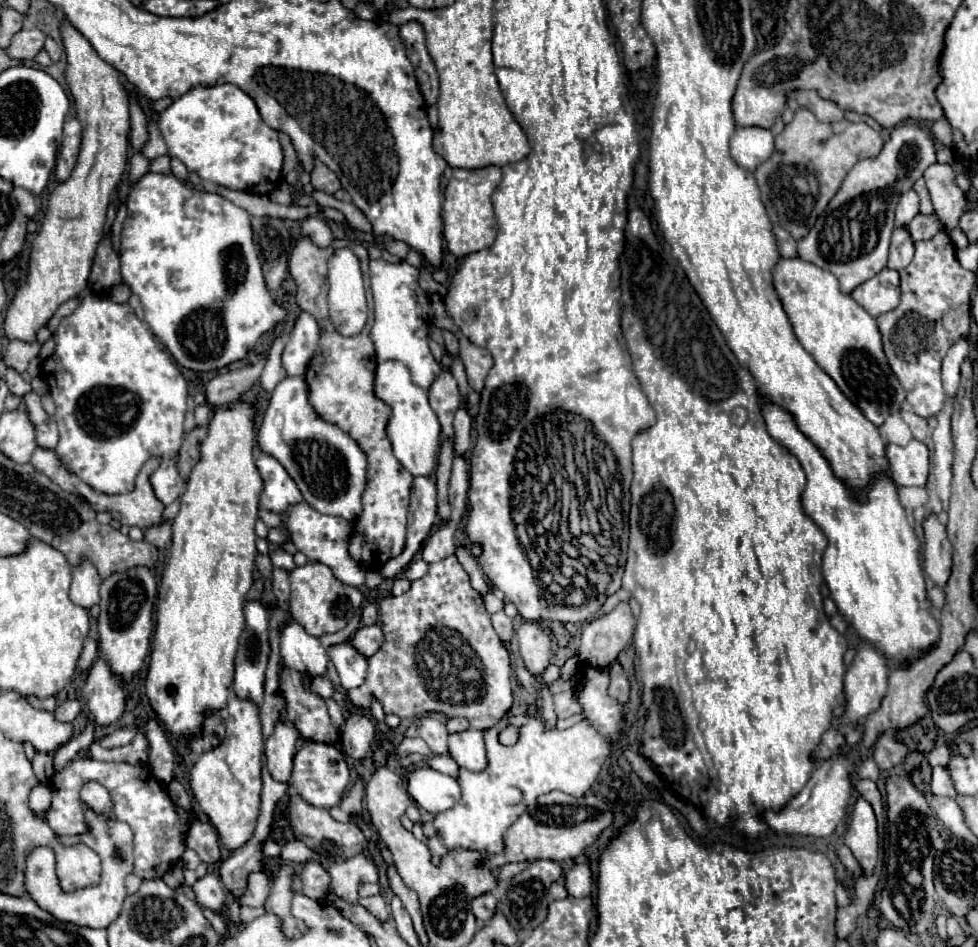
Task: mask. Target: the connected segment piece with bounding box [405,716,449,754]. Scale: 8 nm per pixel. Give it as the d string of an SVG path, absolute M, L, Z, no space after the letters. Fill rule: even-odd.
M417 718L405 732L405 736L419 736L423 738L429 748L433 750L433 754L447 754L447 732L446 725L435 718Z

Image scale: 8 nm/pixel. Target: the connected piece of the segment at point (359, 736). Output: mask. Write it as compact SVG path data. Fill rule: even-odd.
M361 712L351 714L341 728L341 744L349 758L365 760L371 754L371 742L375 738L375 726L371 718Z

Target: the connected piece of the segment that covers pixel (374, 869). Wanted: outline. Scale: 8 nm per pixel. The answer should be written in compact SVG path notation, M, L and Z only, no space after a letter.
M365 854L353 856L351 860L345 860L341 864L331 864L327 870L331 874L329 892L337 894L347 902L357 900L357 888L361 884L377 882L379 878L379 864Z

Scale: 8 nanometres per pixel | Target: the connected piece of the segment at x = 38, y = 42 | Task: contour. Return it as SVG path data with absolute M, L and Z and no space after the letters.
M39 28L21 30L13 36L7 54L17 60L31 60L43 48L43 44L45 44L45 34Z

